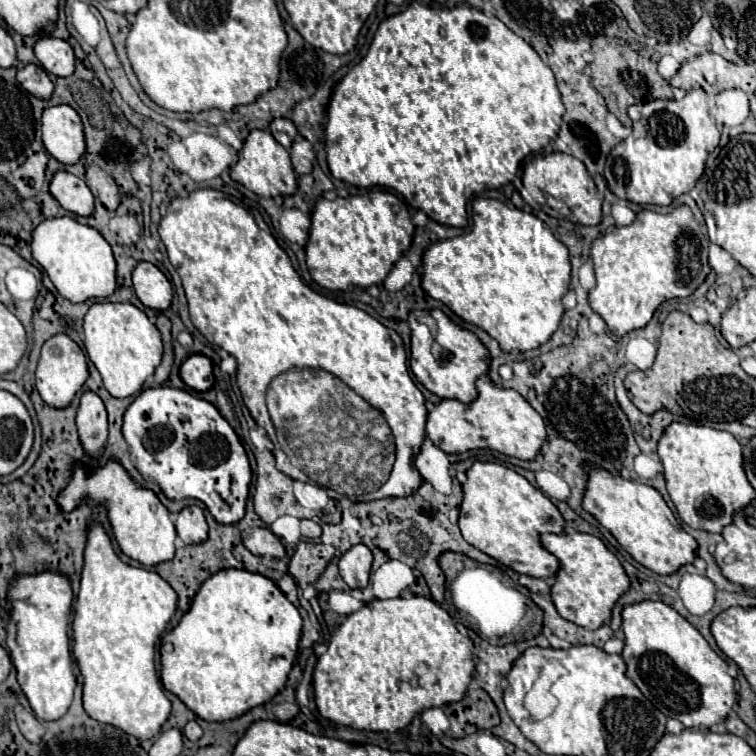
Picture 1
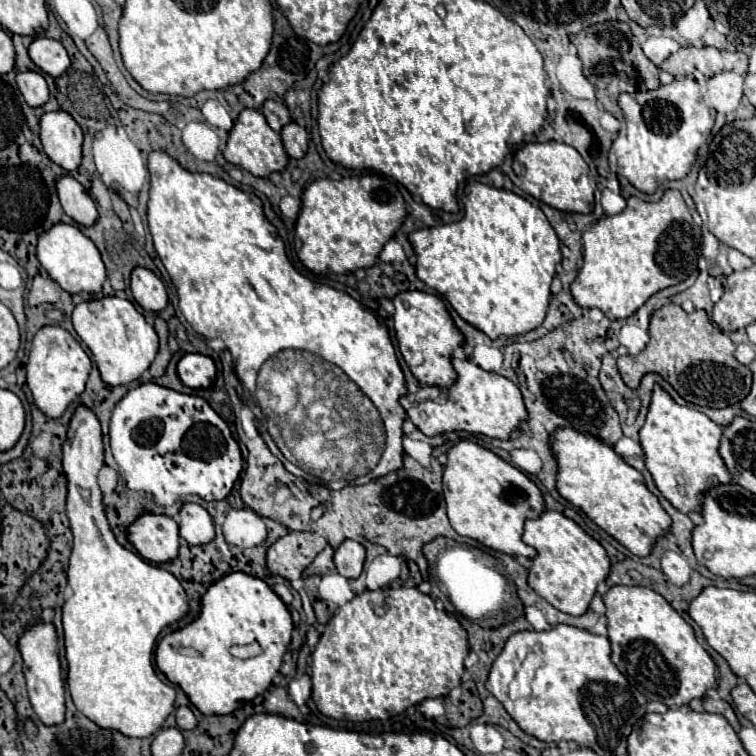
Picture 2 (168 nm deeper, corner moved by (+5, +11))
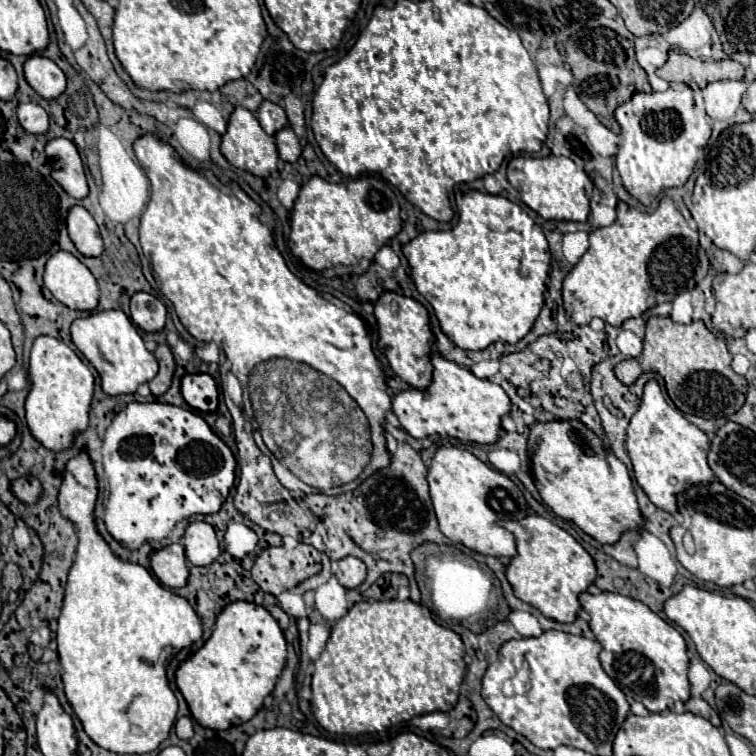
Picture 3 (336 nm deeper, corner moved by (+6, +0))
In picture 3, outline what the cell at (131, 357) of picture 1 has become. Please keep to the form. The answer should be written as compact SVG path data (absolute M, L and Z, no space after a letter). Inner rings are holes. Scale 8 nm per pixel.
M100 310L86 318L72 322L72 342L86 356L86 360L98 370L102 390L106 394L132 394L144 382L150 382L158 372L154 354L144 346L132 320L122 310Z

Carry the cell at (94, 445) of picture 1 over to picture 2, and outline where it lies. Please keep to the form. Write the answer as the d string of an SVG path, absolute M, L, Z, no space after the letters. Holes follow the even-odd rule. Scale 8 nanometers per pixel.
M79 405L75 415L71 417L71 423L69 423L69 431L67 431L67 441L63 445L63 471L65 471L65 477L67 477L67 517L69 517L69 523L71 523L71 531L73 531L73 551L71 551L71 559L69 559L69 569L67 569L67 579L69 579L69 587L73 591L73 595L63 603L63 631L65 631L65 657L67 657L67 665L69 665L69 675L67 675L67 687L69 687L69 693L71 693L71 699L75 703L75 707L85 715L89 717L95 725L99 725L101 729L115 729L119 733L123 733L125 737L151 737L153 733L157 733L161 727L163 727L163 721L167 719L167 715L173 711L173 705L175 705L175 689L171 685L167 685L165 681L159 679L159 675L155 673L155 667L153 667L153 653L155 653L155 645L157 645L157 637L159 633L183 619L187 613L189 613L189 603L187 603L187 595L185 595L185 589L181 589L181 583L169 573L165 571L163 567L159 565L153 565L149 563L147 559L135 555L133 551L125 549L123 545L117 543L109 523L107 523L107 517L105 517L105 511L103 511L103 503L101 503L101 489L97 485L97 473L99 469L103 467L103 441L101 441L101 425L97 421L97 417L85 407L85 405Z

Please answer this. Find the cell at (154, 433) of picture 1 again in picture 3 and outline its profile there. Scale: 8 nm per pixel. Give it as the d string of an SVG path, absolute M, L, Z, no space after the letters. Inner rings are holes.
M130 402L122 412L118 412L106 430L102 456L108 486L114 486L104 508L104 522L108 532L130 550L136 550L148 540L166 538L174 524L190 514L218 512L236 478L232 450L212 432L206 420L192 410L164 402Z

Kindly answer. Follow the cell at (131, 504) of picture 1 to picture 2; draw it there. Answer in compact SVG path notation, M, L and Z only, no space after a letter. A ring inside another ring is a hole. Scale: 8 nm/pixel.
M143 513L129 527L129 541L151 563L169 563L177 557L181 537L179 527L171 517Z

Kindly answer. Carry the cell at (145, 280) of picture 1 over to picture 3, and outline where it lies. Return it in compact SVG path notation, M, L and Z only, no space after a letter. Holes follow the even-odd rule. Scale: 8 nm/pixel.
M136 292L130 300L130 318L146 332L158 332L166 324L166 306L148 292Z

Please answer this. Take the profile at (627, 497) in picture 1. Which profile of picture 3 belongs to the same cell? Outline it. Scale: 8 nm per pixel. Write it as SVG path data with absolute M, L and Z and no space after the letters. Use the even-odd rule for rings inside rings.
M536 422L530 428L528 450L536 488L560 518L572 520L600 544L616 544L624 532L644 526L628 468L582 422Z

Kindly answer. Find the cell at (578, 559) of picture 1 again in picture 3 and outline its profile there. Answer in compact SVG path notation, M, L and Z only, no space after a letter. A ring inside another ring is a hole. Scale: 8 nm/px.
M530 514L520 522L500 524L516 536L518 556L512 558L506 568L506 578L512 584L514 594L522 602L532 604L544 616L556 622L572 624L582 610L578 596L596 580L596 564L592 556L566 530L538 514Z

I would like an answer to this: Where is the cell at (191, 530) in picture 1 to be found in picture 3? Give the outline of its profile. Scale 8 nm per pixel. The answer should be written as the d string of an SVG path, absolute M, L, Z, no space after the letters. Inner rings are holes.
M208 522L188 524L184 538L182 538L182 544L186 548L188 562L194 566L208 566L220 554L214 528Z

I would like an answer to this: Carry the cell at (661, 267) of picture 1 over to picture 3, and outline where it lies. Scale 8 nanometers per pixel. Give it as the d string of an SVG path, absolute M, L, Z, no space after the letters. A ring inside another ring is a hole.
M664 196L652 214L638 212L624 202L618 202L616 212L618 218L612 226L590 232L590 248L564 280L564 310L574 324L588 324L594 316L598 316L606 324L622 326L624 320L638 318L656 304L672 302L682 288L690 286L690 280L698 268L698 232L690 230L684 216L676 210L672 198Z

